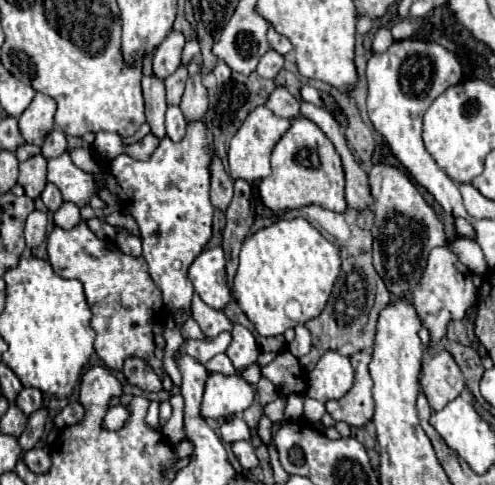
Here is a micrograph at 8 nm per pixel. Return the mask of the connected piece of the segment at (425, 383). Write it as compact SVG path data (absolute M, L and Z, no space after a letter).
M441 350L423 362L419 382L433 410L441 410L465 388L463 374L447 350Z

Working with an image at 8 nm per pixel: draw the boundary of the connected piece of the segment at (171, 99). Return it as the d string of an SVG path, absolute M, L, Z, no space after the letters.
M181 64L171 76L167 76L165 86L167 86L167 104L179 104L181 96L183 96L183 88L185 88L185 80L187 80L187 68Z

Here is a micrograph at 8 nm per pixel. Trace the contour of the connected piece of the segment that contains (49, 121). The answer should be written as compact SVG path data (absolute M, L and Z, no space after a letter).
M37 92L29 108L19 118L19 130L23 140L41 146L45 136L53 130L53 116L55 116L55 100Z

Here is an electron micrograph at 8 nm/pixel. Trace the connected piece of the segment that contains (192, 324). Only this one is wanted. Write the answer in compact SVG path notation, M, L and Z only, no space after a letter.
M187 318L181 324L181 334L183 338L193 338L193 340L207 340L207 336L203 336L203 330L199 328L199 324L193 318Z

